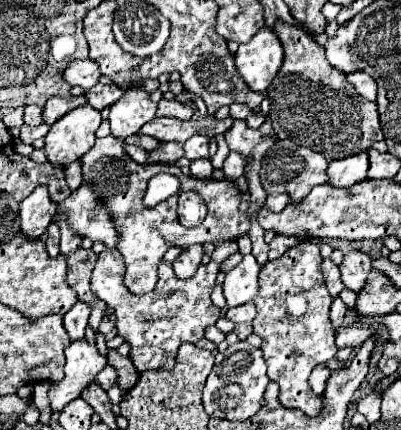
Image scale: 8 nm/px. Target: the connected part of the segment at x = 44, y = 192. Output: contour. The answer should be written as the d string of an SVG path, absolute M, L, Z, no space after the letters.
M46 186L34 188L34 192L20 202L20 232L26 238L36 240L46 232L54 212L56 204L52 204L48 188Z

